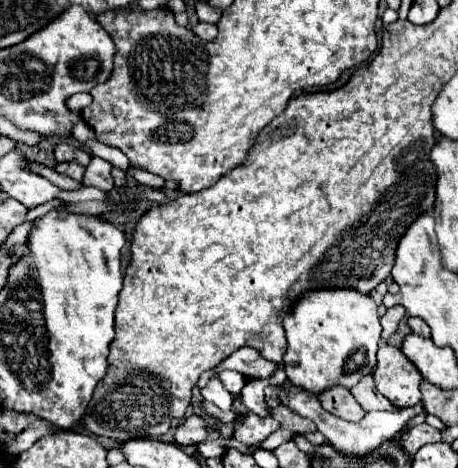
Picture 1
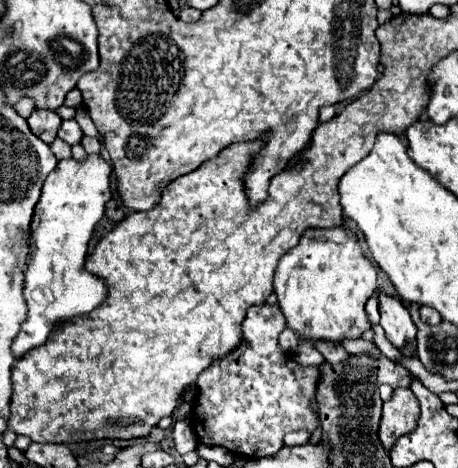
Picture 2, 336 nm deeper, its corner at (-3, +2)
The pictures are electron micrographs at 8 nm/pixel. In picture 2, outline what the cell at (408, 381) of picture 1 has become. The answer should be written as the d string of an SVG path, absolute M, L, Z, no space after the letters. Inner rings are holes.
M396 388L392 398L384 402L380 420L380 442L386 450L392 448L398 436L408 434L416 428L420 418L420 404L410 388Z

